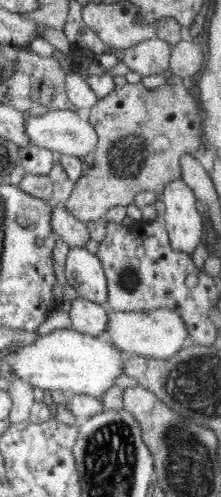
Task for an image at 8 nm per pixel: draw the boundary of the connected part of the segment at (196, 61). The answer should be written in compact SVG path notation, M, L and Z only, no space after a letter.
M195 39L191 42L181 40L171 48L170 67L177 76L191 79L198 70L201 70L203 59L201 46Z

